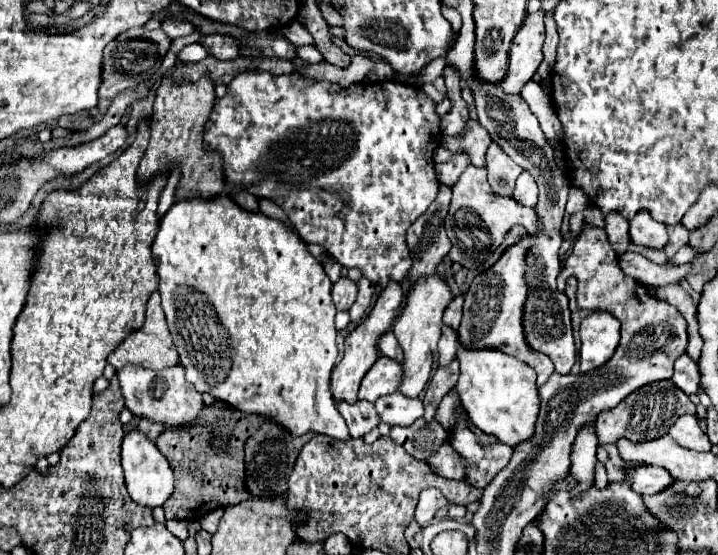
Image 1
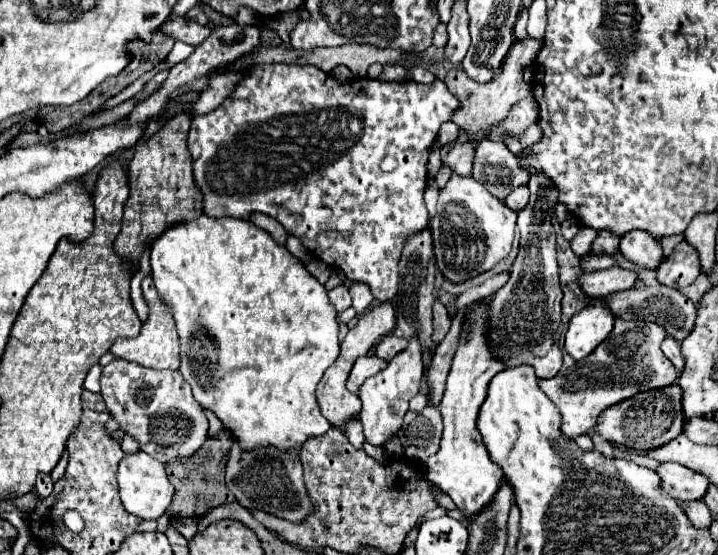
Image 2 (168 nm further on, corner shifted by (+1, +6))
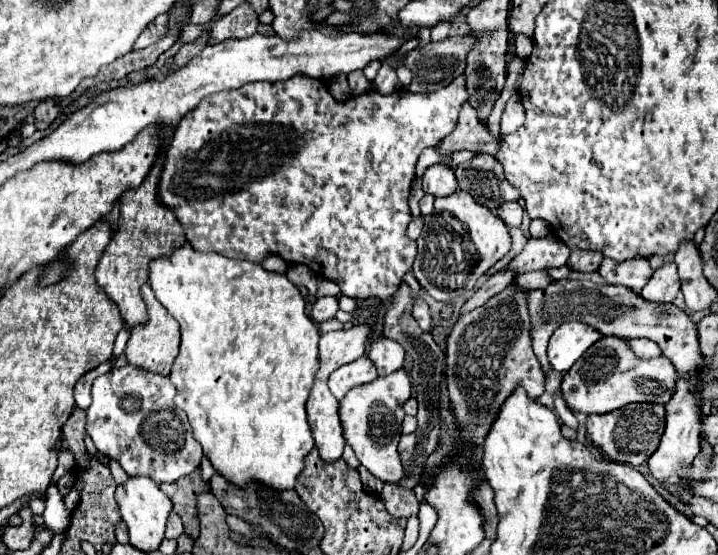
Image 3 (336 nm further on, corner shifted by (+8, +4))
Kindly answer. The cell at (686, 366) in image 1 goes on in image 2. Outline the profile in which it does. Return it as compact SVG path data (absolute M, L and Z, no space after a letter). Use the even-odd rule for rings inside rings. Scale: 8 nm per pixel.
M667 337L667 339L661 343L661 349L663 349L663 353L669 357L669 361L675 365L677 373L681 375L681 373L683 373L683 365L685 365L685 359L683 359L683 353L681 353L681 343L679 343L677 339Z

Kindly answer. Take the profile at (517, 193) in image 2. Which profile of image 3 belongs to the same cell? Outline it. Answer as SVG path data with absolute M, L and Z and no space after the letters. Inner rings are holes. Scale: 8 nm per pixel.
M502 203L502 205L496 209L496 215L498 215L508 227L520 227L524 209L522 209L518 203Z

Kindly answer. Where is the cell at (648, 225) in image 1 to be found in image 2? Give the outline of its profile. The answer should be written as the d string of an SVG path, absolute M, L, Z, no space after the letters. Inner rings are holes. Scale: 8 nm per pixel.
M639 229L629 231L621 237L619 251L633 263L639 263L641 267L649 267L649 269L657 267L663 257L659 239L647 231L639 231Z

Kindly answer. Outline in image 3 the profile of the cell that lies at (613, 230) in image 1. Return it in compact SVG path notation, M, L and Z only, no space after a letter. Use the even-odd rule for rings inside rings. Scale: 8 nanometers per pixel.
M578 249L578 251L572 251L570 253L570 259L568 259L566 265L572 271L590 273L590 271L596 271L600 267L600 261L602 261L600 253L580 253L580 249Z

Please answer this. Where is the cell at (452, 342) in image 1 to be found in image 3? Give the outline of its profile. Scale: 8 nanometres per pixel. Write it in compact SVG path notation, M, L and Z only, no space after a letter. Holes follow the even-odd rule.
M418 297L414 301L414 305L412 305L412 317L418 321L418 325L420 325L422 331L430 331L430 309L424 303L424 299Z

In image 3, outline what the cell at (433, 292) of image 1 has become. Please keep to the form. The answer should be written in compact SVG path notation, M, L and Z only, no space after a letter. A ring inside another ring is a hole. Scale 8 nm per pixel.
M400 369L388 377L378 377L368 385L350 389L346 397L340 401L338 415L346 443L356 453L360 465L366 467L374 477L378 477L384 483L398 483L398 479L404 477L404 469L398 457L398 441L404 419L402 405L410 399L410 393L412 393L410 377L404 369Z

